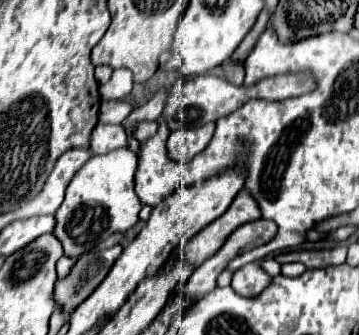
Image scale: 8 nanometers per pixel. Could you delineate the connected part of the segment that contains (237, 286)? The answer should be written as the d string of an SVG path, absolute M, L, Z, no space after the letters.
M259 263L243 265L241 269L235 271L231 281L235 293L243 297L257 297L263 289L267 289L267 285L271 285L271 277L261 269Z

